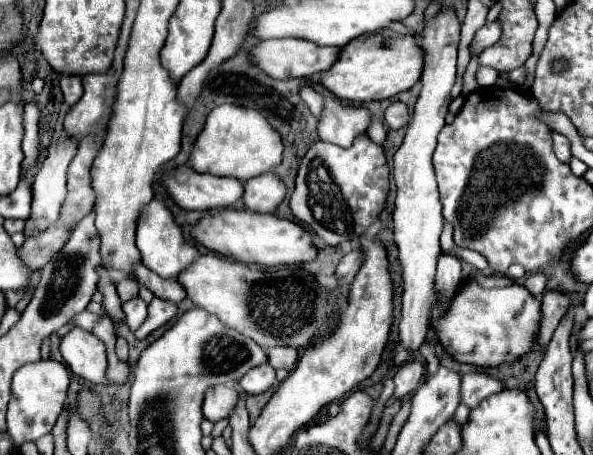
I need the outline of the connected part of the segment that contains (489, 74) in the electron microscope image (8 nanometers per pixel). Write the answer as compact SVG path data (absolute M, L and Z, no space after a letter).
M479 67L479 71L477 71L475 77L477 77L477 83L481 87L493 87L495 81L497 81L497 77L499 77L499 73L495 69L489 69L489 67Z

